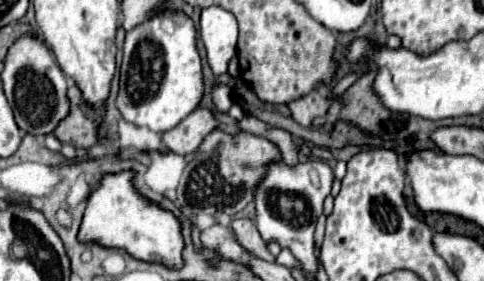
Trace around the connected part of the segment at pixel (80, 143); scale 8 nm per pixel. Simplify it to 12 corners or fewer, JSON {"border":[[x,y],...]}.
{"border":[[74,82],[72,104],[54,136],[88,150],[98,144],[100,110],[82,100]]}

